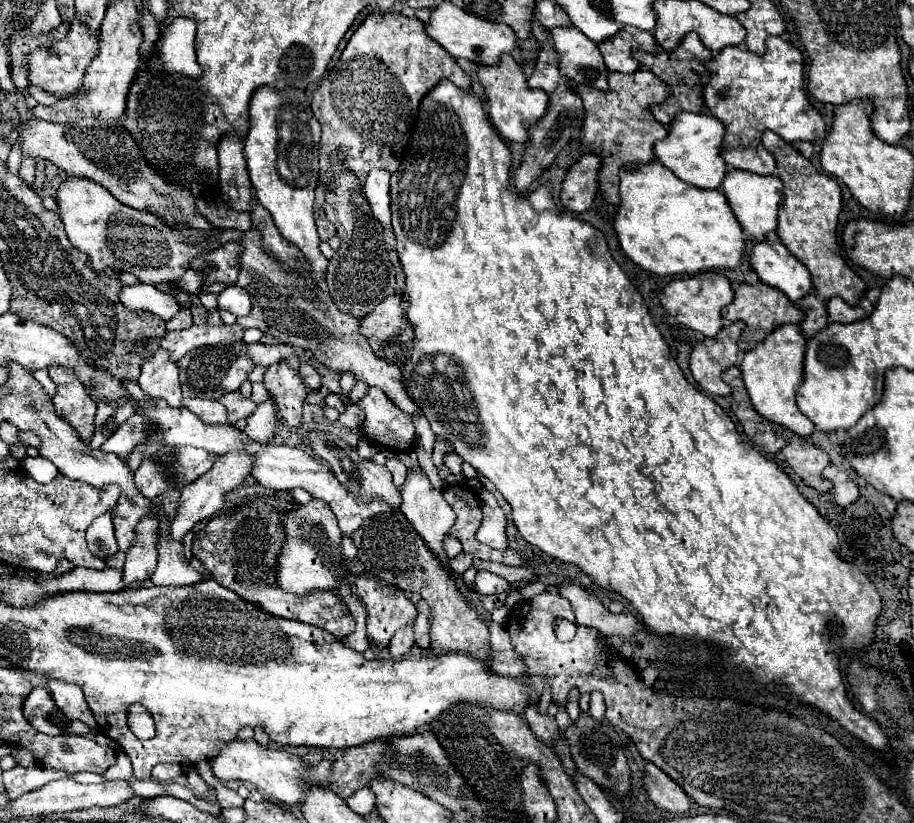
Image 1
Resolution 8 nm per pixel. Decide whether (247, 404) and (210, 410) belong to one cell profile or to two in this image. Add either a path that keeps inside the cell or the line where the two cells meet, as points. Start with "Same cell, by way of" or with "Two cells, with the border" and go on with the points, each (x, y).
Two cells, with the border (218, 400), (225, 407), (225, 412), (228, 412), (227, 418), (229, 424)

